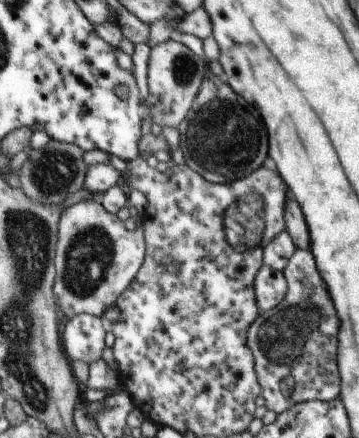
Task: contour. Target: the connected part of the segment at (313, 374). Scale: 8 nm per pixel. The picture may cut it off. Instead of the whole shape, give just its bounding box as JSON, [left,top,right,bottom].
[247,248,341,414]

